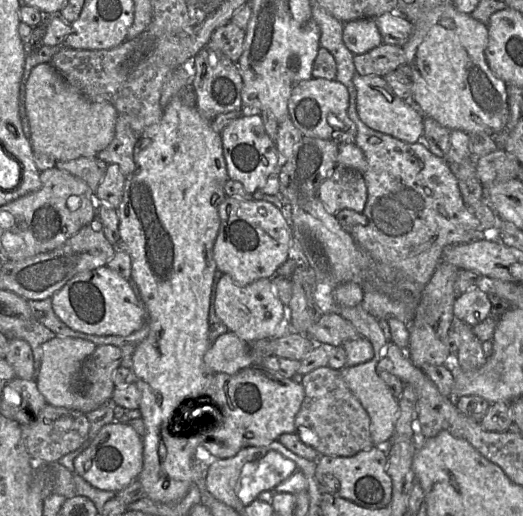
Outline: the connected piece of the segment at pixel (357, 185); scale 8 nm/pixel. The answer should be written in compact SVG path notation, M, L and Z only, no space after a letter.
M336 166L319 186L318 197L331 215L343 209L361 213L367 201L363 174L352 168Z

